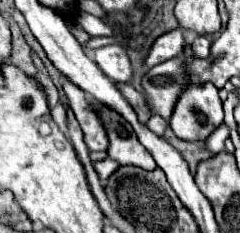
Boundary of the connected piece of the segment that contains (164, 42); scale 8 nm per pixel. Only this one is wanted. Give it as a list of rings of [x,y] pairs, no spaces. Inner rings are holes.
[[[174,29],[170,33],[164,33],[162,37],[158,37],[150,49],[150,55],[146,57],[146,65],[154,67],[160,65],[168,59],[178,57],[184,51],[186,45],[186,35],[182,29]]]

